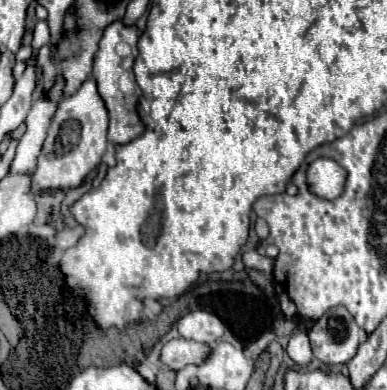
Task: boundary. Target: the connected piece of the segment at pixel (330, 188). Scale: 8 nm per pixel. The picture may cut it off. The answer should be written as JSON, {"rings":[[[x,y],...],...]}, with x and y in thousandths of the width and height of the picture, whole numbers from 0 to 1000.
{"rings":[[[822,405],[796,431],[796,477],[827,508],[868,508],[884,497],[894,441],[879,421],[848,405]]]}

